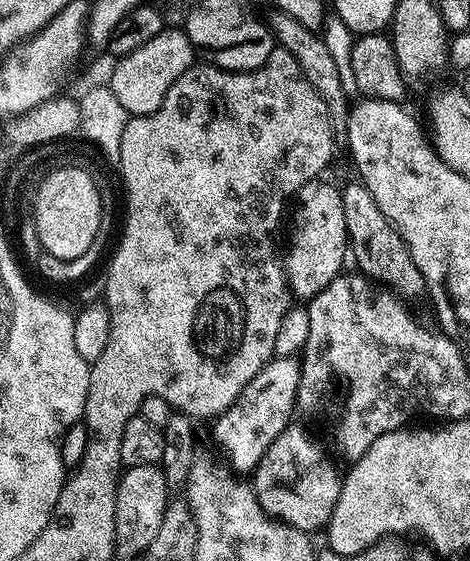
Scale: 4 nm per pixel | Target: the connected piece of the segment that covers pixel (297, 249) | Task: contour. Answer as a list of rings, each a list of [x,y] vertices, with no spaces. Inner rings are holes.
[[[326,179],[308,182],[296,194],[289,230],[290,250],[286,283],[295,298],[309,299],[324,291],[324,287],[328,287],[332,279],[340,276],[344,269],[342,264],[348,261],[348,238],[341,188],[337,184],[329,185]]]

